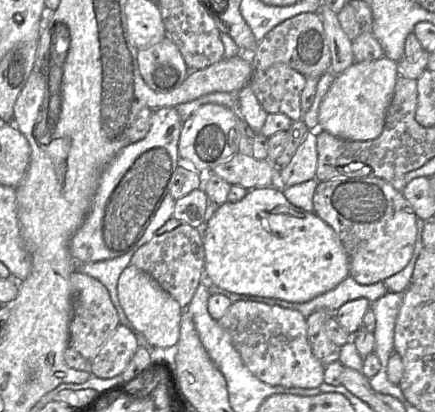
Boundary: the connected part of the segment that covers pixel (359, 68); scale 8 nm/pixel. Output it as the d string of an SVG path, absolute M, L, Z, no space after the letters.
M387 57L354 62L344 72L335 75L330 89L323 97L319 107L317 130L348 141L376 139L384 129L398 76L397 62Z

